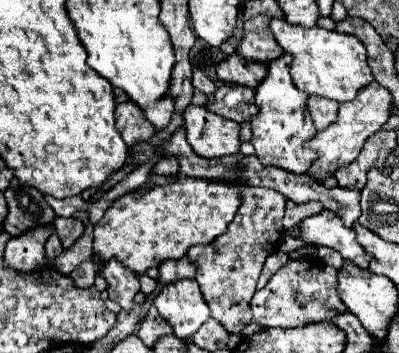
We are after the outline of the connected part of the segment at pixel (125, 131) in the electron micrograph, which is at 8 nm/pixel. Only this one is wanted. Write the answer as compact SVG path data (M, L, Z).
M130 100L116 106L116 128L128 146L148 142L154 136L152 124L146 122L142 110L136 108L136 104Z

